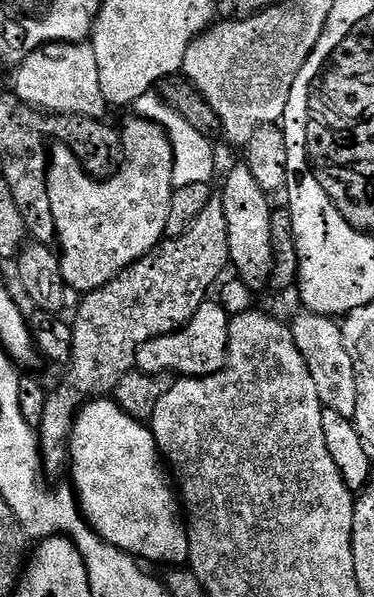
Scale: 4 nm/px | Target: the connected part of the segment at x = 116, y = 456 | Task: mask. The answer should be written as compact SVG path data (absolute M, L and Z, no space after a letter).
M94 399L82 405L77 420L73 422L69 460L71 477L73 473L72 488L79 508L94 533L98 533L116 549L121 549L142 562L158 561L164 567L181 567L188 562L189 530L185 528L179 512L179 493L157 450L153 430L144 420L131 416L113 399Z

